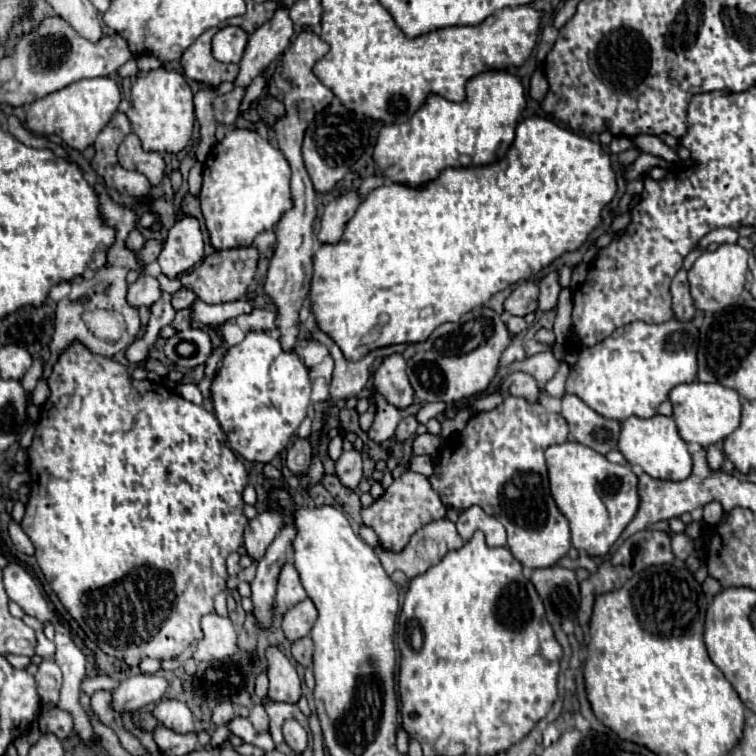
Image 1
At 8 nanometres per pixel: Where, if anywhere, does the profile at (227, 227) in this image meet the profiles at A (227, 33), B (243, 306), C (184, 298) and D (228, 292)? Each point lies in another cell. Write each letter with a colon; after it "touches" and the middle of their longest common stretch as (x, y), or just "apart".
A: apart
B: apart
C: apart
D: touches (233, 248)

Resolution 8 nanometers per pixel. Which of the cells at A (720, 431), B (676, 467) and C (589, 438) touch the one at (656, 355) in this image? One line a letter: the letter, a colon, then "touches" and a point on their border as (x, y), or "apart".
A: touches (680, 384)
B: touches (639, 417)
C: touches (593, 408)

